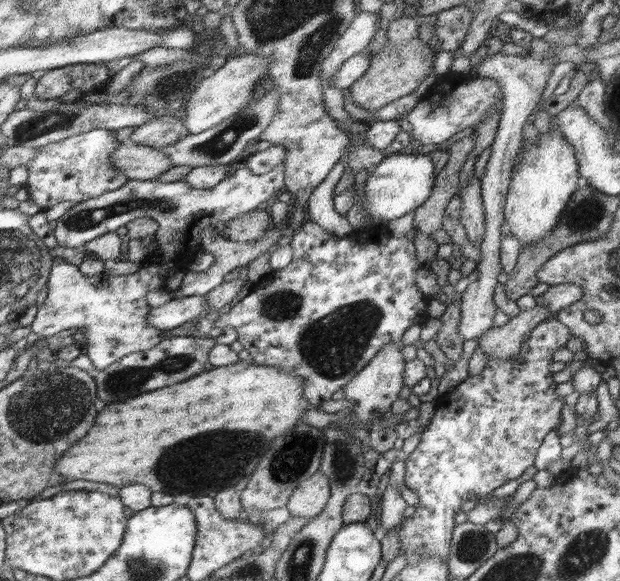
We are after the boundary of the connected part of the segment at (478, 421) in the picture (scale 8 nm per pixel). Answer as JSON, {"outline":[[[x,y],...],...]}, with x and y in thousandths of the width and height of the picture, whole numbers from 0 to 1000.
{"outline":[[[889,546],[863,561],[855,577],[840,590],[837,613],[824,620],[789,620],[773,645],[756,645],[729,675],[702,690],[702,714],[679,745],[673,771],[652,793],[653,836],[676,854],[669,881],[653,892],[642,910],[645,948],[653,952],[658,972],[669,972],[694,955],[706,955],[723,966],[729,914],[735,905],[732,890],[744,880],[744,869],[760,859],[760,852],[787,855],[803,838],[837,824],[850,804],[861,800],[863,781],[879,749],[903,731],[911,690],[895,676],[894,642],[885,633],[894,623],[892,609],[911,597],[923,570],[897,546]]]}

